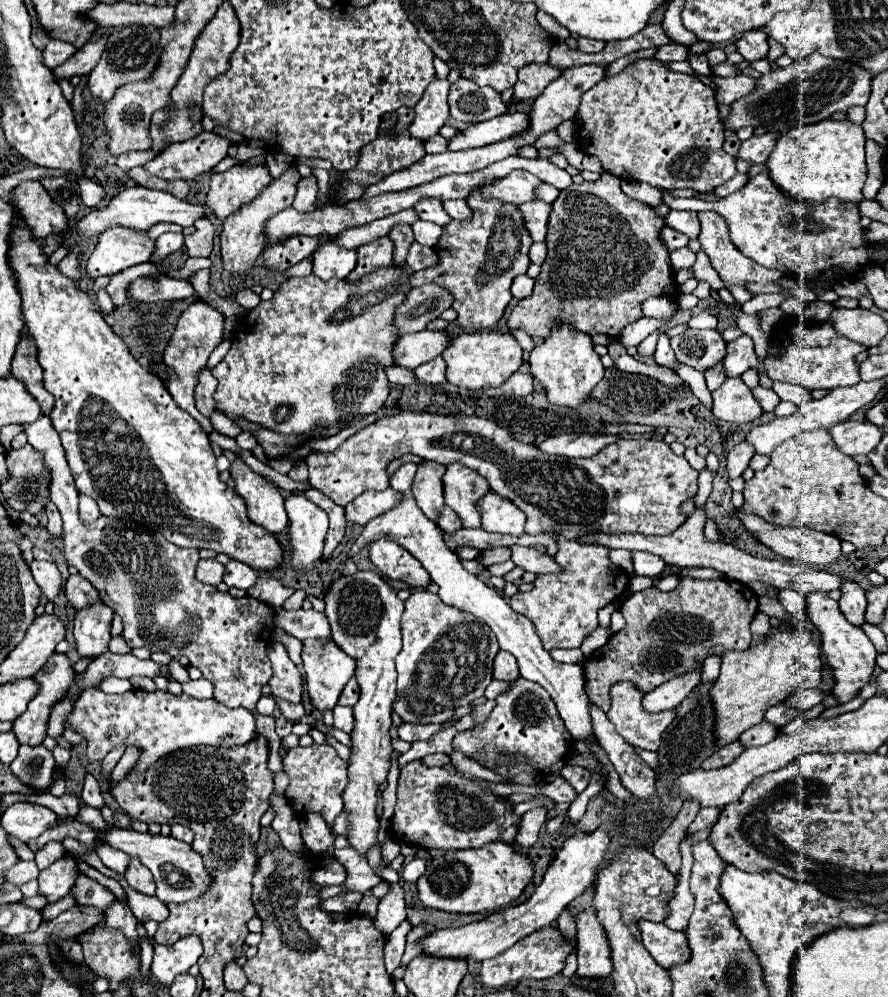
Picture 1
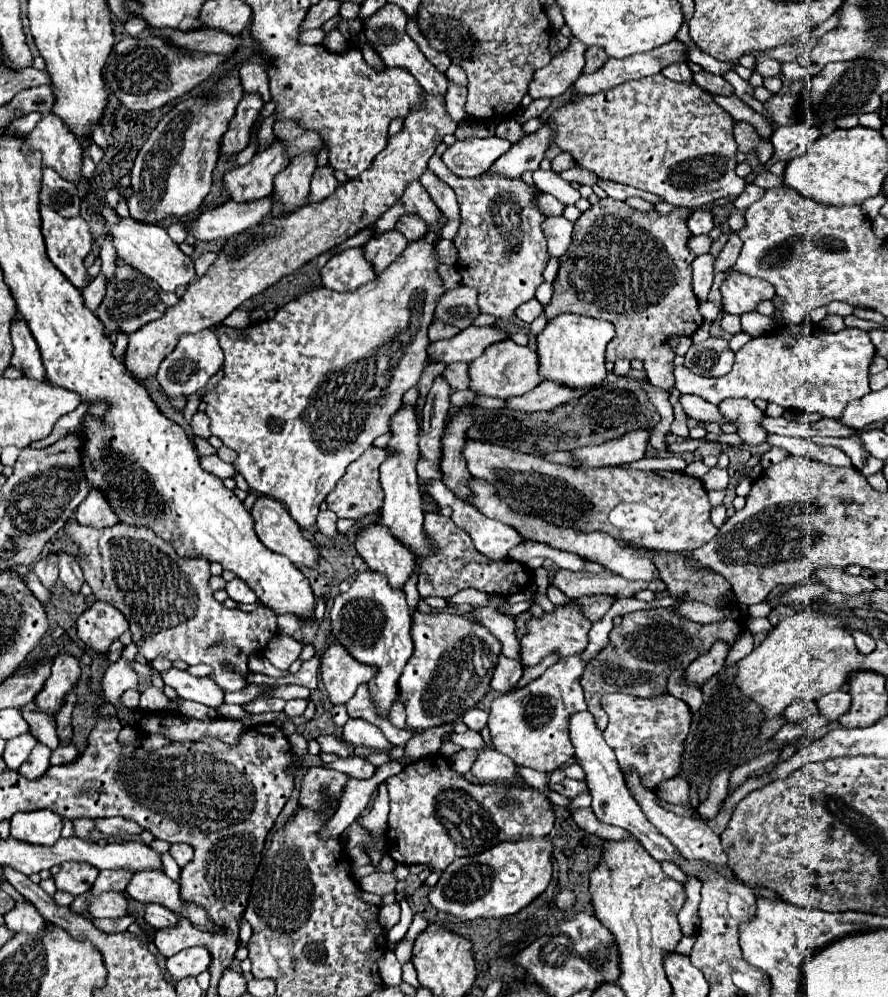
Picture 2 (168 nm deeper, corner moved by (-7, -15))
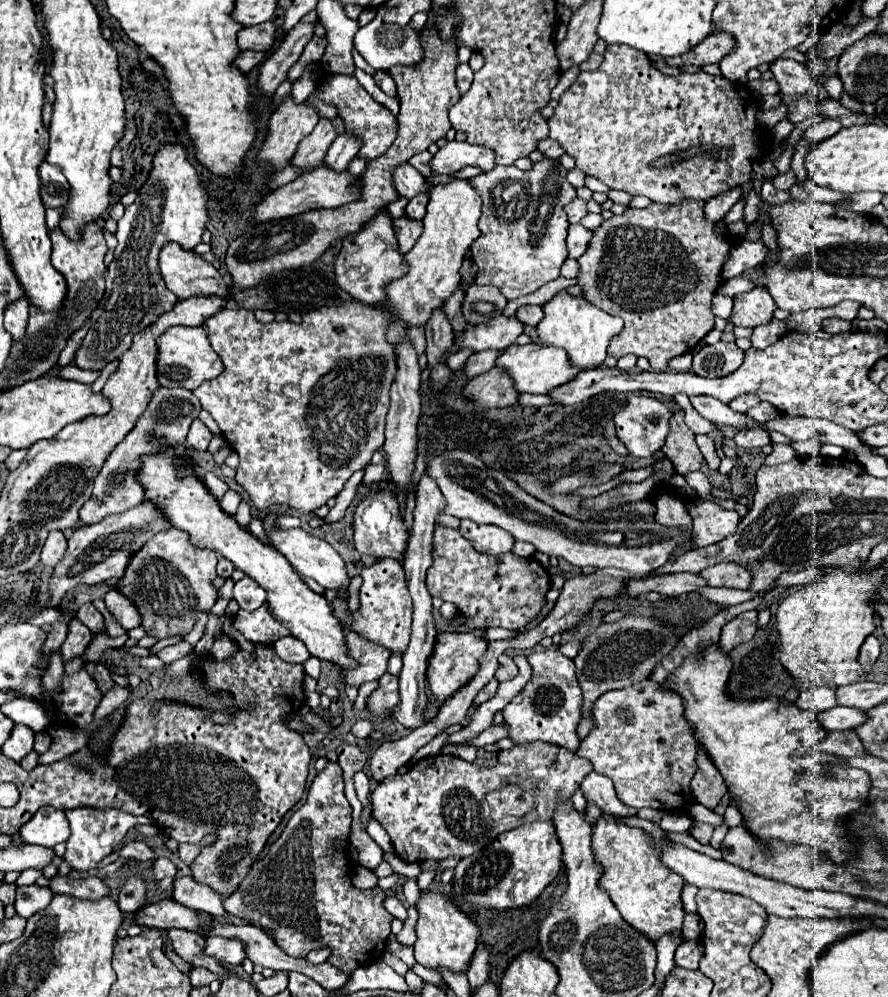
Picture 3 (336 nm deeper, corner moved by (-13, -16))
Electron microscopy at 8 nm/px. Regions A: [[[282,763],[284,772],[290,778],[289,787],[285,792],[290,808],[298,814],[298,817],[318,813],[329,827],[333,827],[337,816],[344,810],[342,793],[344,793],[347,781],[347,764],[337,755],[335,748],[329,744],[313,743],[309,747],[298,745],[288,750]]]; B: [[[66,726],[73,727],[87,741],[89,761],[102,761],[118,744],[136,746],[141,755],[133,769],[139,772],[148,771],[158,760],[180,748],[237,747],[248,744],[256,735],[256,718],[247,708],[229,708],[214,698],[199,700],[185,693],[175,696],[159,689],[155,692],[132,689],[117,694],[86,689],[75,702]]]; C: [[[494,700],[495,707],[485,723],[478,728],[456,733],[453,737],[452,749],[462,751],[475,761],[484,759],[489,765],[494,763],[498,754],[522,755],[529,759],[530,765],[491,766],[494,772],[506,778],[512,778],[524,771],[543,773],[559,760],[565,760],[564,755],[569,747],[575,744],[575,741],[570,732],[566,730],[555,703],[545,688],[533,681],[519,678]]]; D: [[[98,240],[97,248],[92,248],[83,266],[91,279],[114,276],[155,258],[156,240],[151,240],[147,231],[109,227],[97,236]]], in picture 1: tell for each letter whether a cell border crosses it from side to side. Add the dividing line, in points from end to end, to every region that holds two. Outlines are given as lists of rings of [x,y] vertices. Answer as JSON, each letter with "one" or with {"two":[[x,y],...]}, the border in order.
{"A":"one","B":"one","C":"one","D":"one"}

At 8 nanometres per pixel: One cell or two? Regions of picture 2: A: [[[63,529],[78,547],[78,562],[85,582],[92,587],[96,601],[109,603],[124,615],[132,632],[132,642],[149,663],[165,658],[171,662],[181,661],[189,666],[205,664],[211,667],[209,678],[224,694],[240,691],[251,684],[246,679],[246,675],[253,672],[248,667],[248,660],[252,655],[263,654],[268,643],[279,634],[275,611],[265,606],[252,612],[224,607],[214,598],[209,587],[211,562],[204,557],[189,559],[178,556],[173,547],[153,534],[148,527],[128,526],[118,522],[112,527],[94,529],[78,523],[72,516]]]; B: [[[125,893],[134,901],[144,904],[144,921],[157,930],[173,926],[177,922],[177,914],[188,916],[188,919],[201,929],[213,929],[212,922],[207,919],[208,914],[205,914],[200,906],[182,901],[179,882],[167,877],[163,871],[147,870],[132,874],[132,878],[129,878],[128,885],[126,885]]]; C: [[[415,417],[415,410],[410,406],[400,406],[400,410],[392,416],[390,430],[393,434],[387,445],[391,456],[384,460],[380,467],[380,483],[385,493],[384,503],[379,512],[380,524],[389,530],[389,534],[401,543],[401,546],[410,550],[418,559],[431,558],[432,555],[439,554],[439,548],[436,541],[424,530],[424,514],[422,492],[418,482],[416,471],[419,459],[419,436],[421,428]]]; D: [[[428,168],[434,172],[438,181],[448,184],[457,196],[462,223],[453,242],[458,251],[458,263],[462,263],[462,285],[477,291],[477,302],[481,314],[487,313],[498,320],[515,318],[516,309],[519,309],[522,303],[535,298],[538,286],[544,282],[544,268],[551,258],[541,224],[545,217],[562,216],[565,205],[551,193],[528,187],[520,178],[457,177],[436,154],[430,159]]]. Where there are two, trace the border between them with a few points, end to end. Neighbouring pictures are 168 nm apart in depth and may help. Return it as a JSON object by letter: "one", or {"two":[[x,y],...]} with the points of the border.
{"A":"one","B":{"two":[[142,902],[159,902],[176,914]]},"C":"one","D":{"two":[[536,189],[532,194],[532,204],[545,216]]}}

